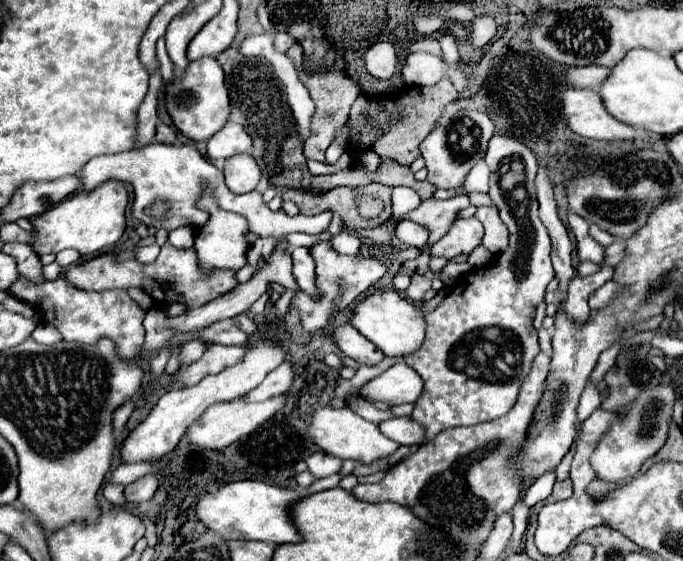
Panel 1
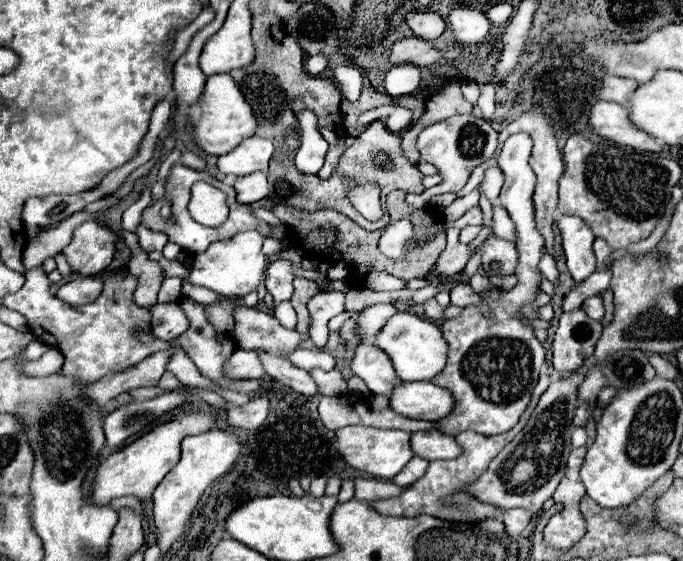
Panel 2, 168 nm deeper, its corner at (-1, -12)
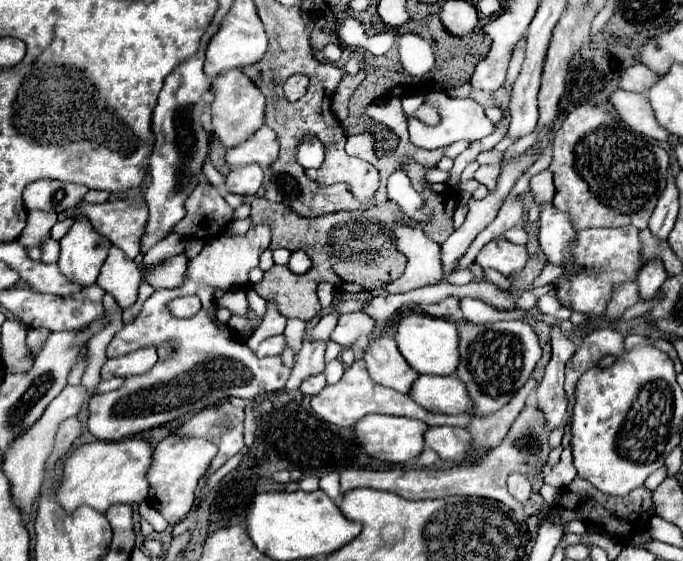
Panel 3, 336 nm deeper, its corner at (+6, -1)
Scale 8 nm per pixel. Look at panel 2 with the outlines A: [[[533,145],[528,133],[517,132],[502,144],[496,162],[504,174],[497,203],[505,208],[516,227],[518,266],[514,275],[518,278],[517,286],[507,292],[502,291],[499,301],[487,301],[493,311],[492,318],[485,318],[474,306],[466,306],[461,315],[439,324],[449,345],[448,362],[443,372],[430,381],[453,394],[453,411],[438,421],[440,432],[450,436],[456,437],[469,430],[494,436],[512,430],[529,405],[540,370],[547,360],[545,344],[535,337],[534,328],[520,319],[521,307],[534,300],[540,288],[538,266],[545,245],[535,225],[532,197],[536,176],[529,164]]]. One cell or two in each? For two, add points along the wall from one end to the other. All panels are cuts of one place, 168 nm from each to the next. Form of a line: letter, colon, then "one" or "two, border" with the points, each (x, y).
A: one

